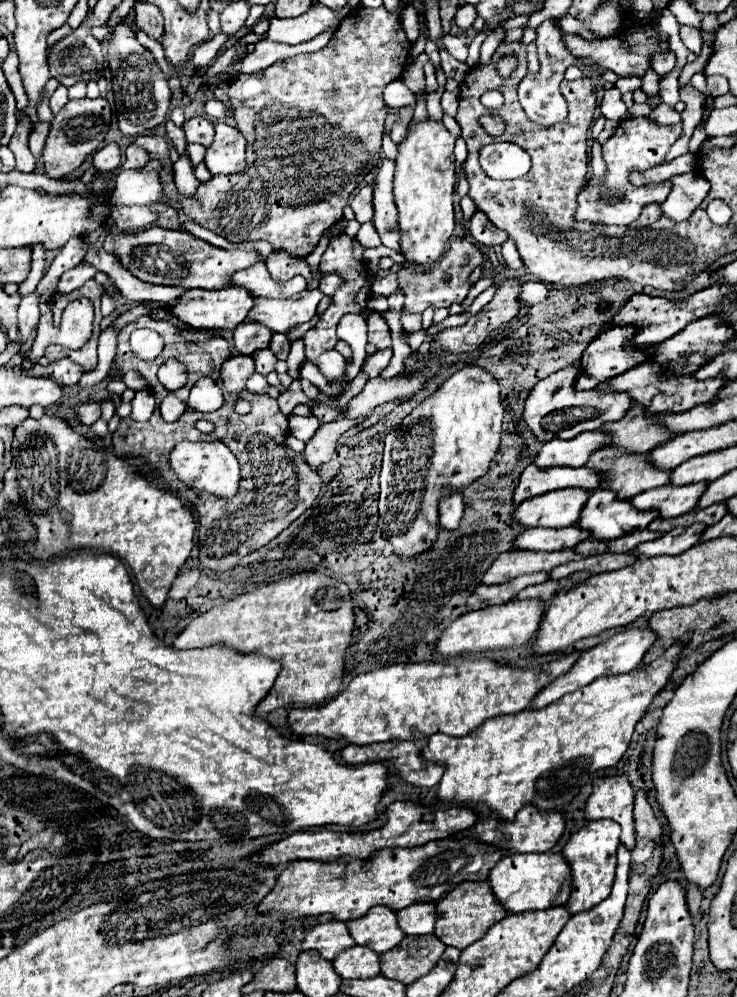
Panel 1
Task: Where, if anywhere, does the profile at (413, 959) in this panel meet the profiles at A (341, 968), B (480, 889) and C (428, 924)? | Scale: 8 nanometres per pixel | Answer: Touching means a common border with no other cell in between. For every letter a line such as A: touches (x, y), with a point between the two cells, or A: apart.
A: touches (379, 964)
B: touches (440, 939)
C: touches (419, 935)

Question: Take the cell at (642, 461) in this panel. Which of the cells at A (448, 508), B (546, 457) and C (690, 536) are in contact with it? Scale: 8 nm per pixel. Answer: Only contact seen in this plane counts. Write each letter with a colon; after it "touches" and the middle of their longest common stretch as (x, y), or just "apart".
A: apart
B: touches (596, 451)
C: apart

